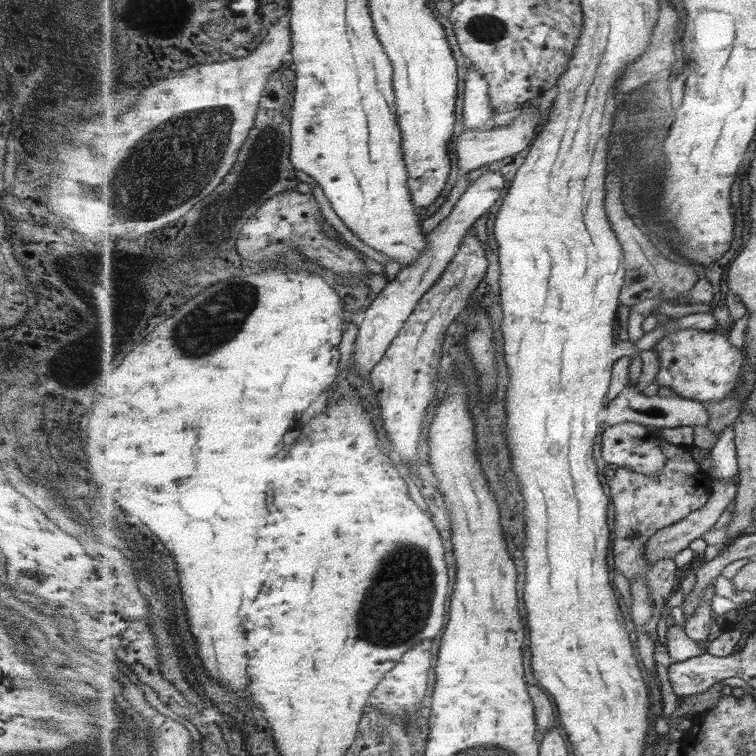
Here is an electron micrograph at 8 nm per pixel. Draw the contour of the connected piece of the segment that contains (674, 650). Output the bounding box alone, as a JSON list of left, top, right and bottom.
[665,620,706,661]

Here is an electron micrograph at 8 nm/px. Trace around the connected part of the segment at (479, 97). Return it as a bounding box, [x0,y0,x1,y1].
[462,62,495,130]

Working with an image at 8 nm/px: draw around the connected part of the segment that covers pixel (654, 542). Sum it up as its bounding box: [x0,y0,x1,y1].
[645,477,739,565]

